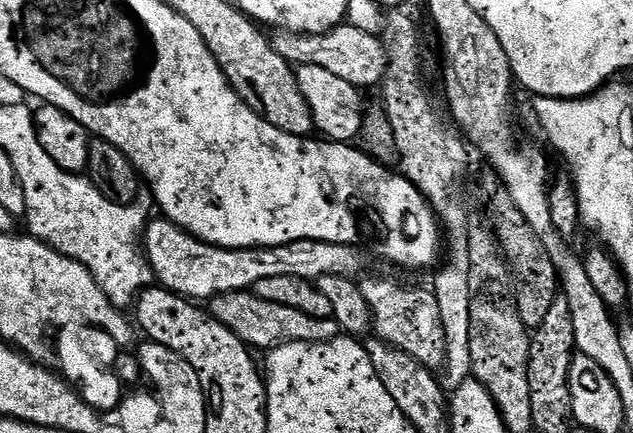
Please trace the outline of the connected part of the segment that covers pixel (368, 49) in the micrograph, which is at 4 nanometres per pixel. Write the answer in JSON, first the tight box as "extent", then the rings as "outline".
{"extent":[271,23,387,91],"outline":[[[344,23],[327,33],[284,33],[276,32],[271,37],[271,46],[292,67],[312,65],[325,67],[333,75],[353,83],[360,91],[367,91],[370,85],[378,86],[387,70],[387,46],[378,36],[366,34],[357,27]]]}

